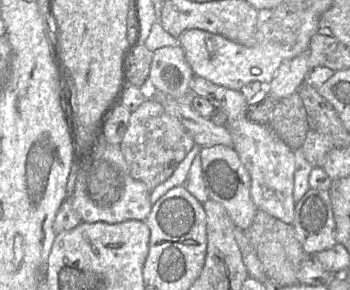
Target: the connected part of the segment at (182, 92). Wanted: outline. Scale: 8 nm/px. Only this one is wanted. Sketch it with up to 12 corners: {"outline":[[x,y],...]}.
{"outline":[[180,45],[153,52],[149,84],[191,97],[194,73]]}

